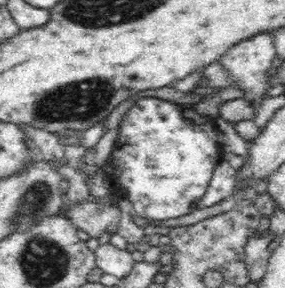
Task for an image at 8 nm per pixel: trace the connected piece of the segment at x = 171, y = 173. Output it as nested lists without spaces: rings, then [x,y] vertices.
[[[150,93],[141,97],[123,115],[111,158],[101,170],[115,189],[112,193],[121,198],[127,197],[133,203],[134,214],[153,221],[165,221],[191,213],[195,203],[205,195],[222,153],[212,120],[197,114],[191,107],[177,107],[175,102],[159,100]]]

